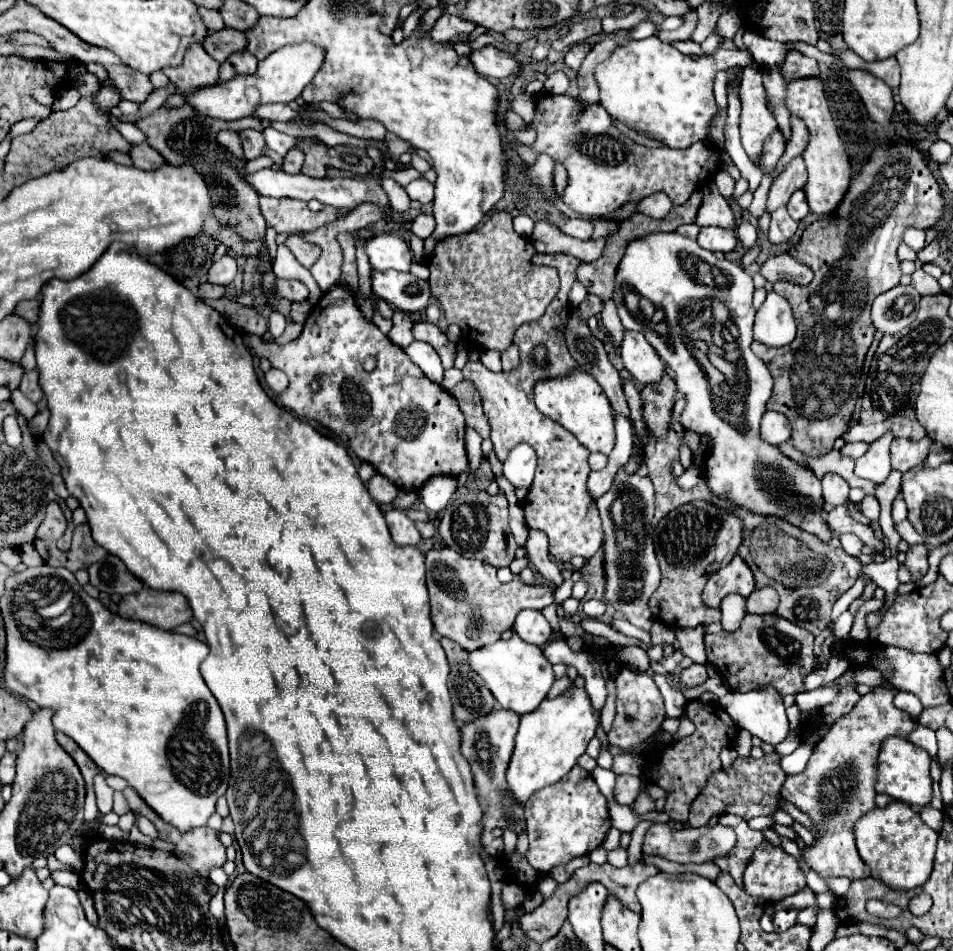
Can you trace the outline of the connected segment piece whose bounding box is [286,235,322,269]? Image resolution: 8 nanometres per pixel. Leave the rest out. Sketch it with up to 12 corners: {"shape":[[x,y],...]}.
{"shape":[[290,235],[286,245],[310,269],[322,255],[318,245]]}

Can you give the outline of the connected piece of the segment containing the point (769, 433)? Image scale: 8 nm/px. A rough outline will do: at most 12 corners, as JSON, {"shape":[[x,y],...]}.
{"shape":[[766,411],[760,437],[772,445],[790,439],[788,419]]}

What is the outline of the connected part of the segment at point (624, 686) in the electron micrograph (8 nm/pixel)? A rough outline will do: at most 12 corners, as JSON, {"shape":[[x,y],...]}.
{"shape":[[620,667],[610,745],[632,749],[660,729],[652,677]]}

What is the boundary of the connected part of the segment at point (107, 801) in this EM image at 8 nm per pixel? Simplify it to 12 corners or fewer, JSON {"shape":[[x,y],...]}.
{"shape":[[104,775],[94,777],[100,813],[112,811],[114,791]]}

